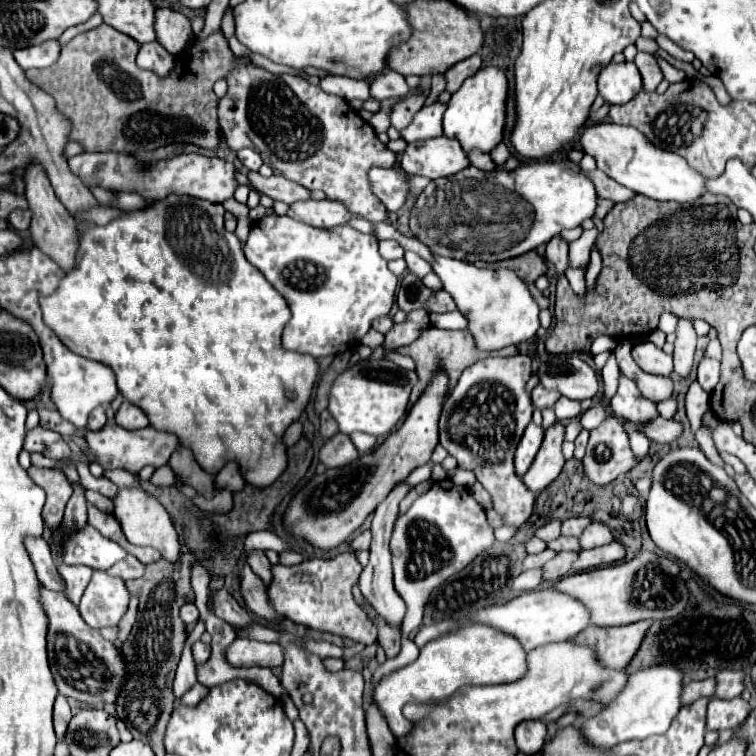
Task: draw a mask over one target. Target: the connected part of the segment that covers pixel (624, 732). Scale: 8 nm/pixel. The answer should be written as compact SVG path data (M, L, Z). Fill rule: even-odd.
M655 665L649 669L641 669L629 677L629 685L623 689L623 693L619 693L609 709L601 711L581 725L581 733L589 743L599 747L613 747L623 741L661 735L669 729L673 717L677 717L679 709L683 707L683 685L685 671L677 665Z

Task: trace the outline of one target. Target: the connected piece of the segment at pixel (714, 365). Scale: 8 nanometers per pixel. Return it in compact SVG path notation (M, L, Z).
M701 359L699 367L697 367L697 381L707 393L711 393L715 389L715 385L719 383L719 377L721 377L721 361Z

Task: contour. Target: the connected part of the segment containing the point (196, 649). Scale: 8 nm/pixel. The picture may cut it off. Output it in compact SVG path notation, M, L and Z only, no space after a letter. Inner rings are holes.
M197 641L197 643L193 645L193 659L195 659L197 665L199 665L199 663L205 663L205 661L209 659L209 655L211 655L211 647L209 647L209 645L203 645L201 641Z

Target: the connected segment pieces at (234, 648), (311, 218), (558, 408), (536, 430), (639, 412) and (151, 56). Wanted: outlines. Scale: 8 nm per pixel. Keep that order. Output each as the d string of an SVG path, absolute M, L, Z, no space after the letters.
M237 637L227 649L227 659L235 667L281 667L285 657L279 643L261 643Z
M331 199L297 201L289 207L287 215L319 229L335 229L339 225L347 225L351 219L357 217L353 213L349 215L349 209L341 201L331 201Z
M561 397L561 399L555 403L553 409L555 409L557 421L561 421L561 423L567 423L569 419L575 419L575 417L579 415L579 411L581 411L579 403L577 403L577 401L571 401L571 399L567 399L567 397Z
M531 423L531 425L525 429L525 433L523 433L521 441L519 441L519 447L517 447L517 451L515 451L515 473L517 473L519 477L525 475L527 469L531 467L531 463L533 463L537 451L539 451L541 441L543 441L543 429L541 429L539 425Z
M623 373L619 375L619 387L611 399L611 409L635 423L645 423L659 415L655 409L655 403L641 397L641 391L637 389L637 385L633 385L633 381Z
M157 41L143 43L137 55L137 65L149 71L155 71L159 77L165 77L173 67L173 55L167 53Z

